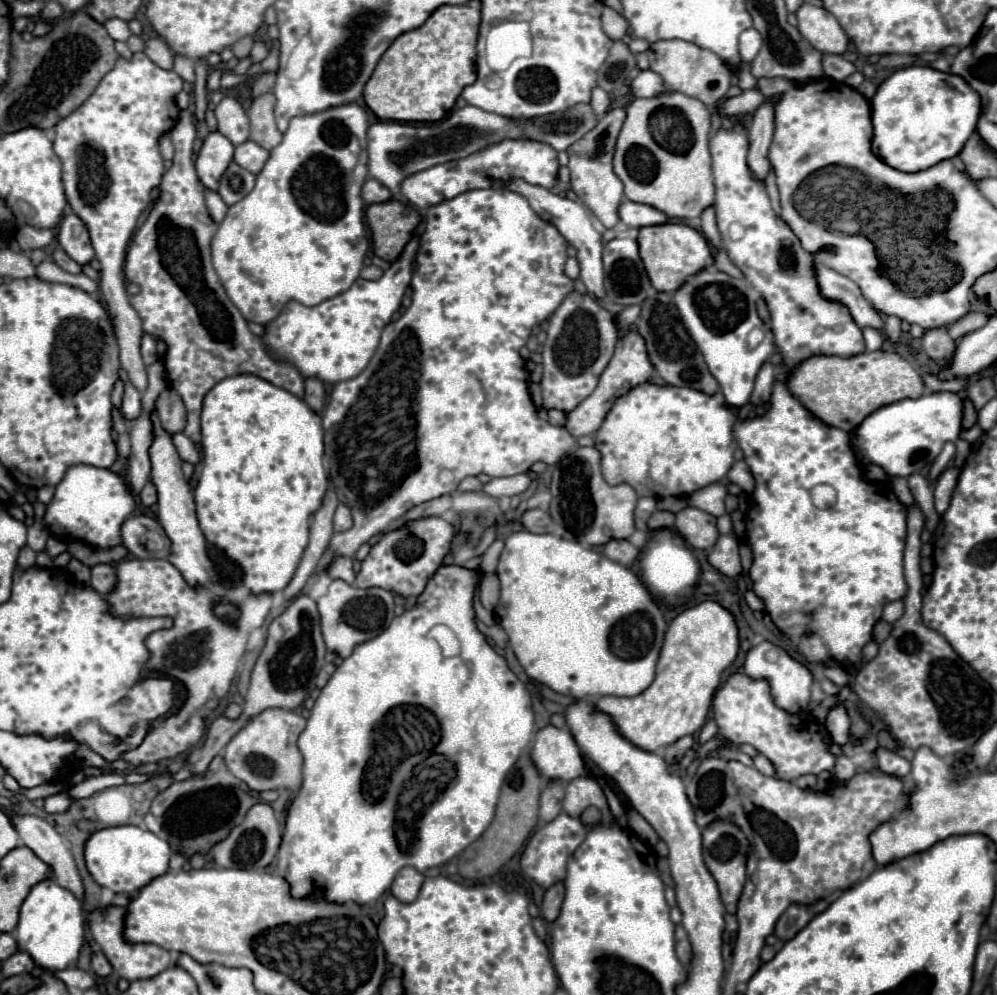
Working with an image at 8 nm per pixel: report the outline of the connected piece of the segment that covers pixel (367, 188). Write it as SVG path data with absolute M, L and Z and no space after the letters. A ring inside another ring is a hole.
M370 178L370 180L366 180L366 184L362 188L362 198L366 204L380 204L380 202L392 200L392 192L384 184L378 184L378 180Z

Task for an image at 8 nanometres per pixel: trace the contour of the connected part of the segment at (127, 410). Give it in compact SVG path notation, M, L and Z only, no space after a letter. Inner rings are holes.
M126 378L126 388L124 388L124 398L122 398L120 412L122 412L122 418L126 422L136 420L142 412L142 394L128 382L128 378Z

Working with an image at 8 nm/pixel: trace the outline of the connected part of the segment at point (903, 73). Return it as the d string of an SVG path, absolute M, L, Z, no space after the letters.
M928 66L896 70L878 86L872 98L872 152L896 170L926 170L960 154L976 130L978 116L980 98L960 76L944 74Z

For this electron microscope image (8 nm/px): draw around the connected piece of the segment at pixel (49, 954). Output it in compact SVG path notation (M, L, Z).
M52 876L38 882L22 902L20 920L16 926L16 942L38 966L46 970L62 970L74 964L84 942L84 914L80 900L70 890L56 884Z

